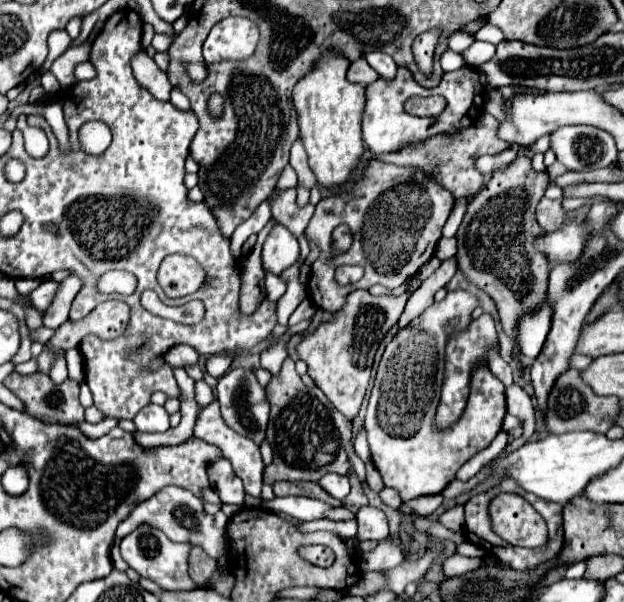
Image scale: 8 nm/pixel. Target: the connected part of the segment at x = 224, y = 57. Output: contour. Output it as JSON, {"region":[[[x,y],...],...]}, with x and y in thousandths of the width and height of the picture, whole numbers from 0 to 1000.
{"region":[[[357,32],[354,45],[341,45],[330,63],[324,88],[329,101],[389,101],[409,88],[415,71],[415,45],[402,32]]]}

